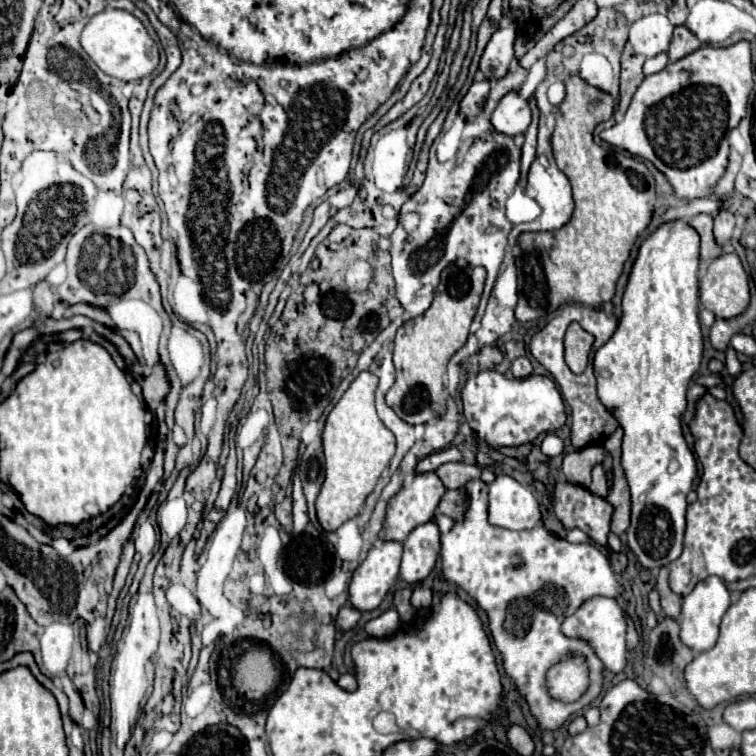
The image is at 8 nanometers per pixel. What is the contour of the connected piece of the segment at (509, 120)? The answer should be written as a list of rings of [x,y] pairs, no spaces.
[[[510,92],[496,106],[496,110],[490,118],[490,124],[492,124],[494,132],[514,138],[514,136],[526,132],[526,128],[530,124],[530,116],[532,114],[530,114],[528,102],[522,100],[516,92]]]

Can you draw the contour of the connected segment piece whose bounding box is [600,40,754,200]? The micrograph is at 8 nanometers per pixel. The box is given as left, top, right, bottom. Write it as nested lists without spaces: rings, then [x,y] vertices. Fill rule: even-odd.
[[[746,40],[728,48],[712,48],[704,44],[682,60],[668,64],[664,70],[646,76],[638,86],[624,120],[604,130],[600,138],[612,146],[628,150],[634,156],[650,160],[662,174],[668,176],[680,200],[706,198],[712,194],[712,186],[726,170],[730,152],[726,134],[732,126],[738,126],[746,114],[748,94],[754,86],[753,73],[751,47]]]

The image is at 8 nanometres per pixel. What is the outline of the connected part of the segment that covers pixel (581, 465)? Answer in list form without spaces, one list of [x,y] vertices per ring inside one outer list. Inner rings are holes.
[[[588,446],[588,448],[574,450],[574,452],[564,456],[562,472],[564,472],[568,482],[580,484],[580,486],[586,488],[592,482],[592,474],[590,474],[592,466],[602,462],[602,458],[604,458],[602,446]]]

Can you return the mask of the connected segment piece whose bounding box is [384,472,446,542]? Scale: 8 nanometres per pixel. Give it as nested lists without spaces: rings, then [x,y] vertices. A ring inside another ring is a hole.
[[[436,472],[418,474],[406,484],[388,506],[384,528],[388,530],[386,540],[404,540],[418,524],[428,522],[446,488]]]

